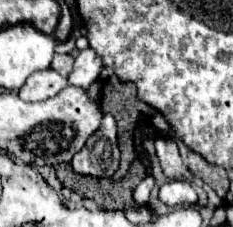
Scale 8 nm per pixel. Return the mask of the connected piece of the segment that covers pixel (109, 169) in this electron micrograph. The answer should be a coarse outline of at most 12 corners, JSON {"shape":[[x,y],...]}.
{"shape":[[106,114],[98,132],[74,154],[72,168],[112,178],[120,164],[116,120]]}

